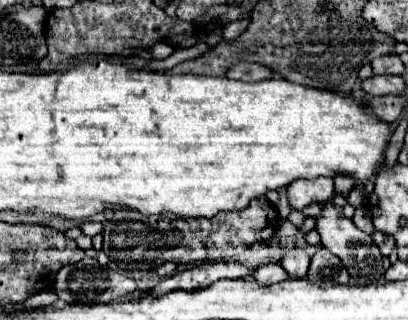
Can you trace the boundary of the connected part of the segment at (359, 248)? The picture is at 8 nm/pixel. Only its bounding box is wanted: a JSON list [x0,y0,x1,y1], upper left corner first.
[316,201,384,285]

